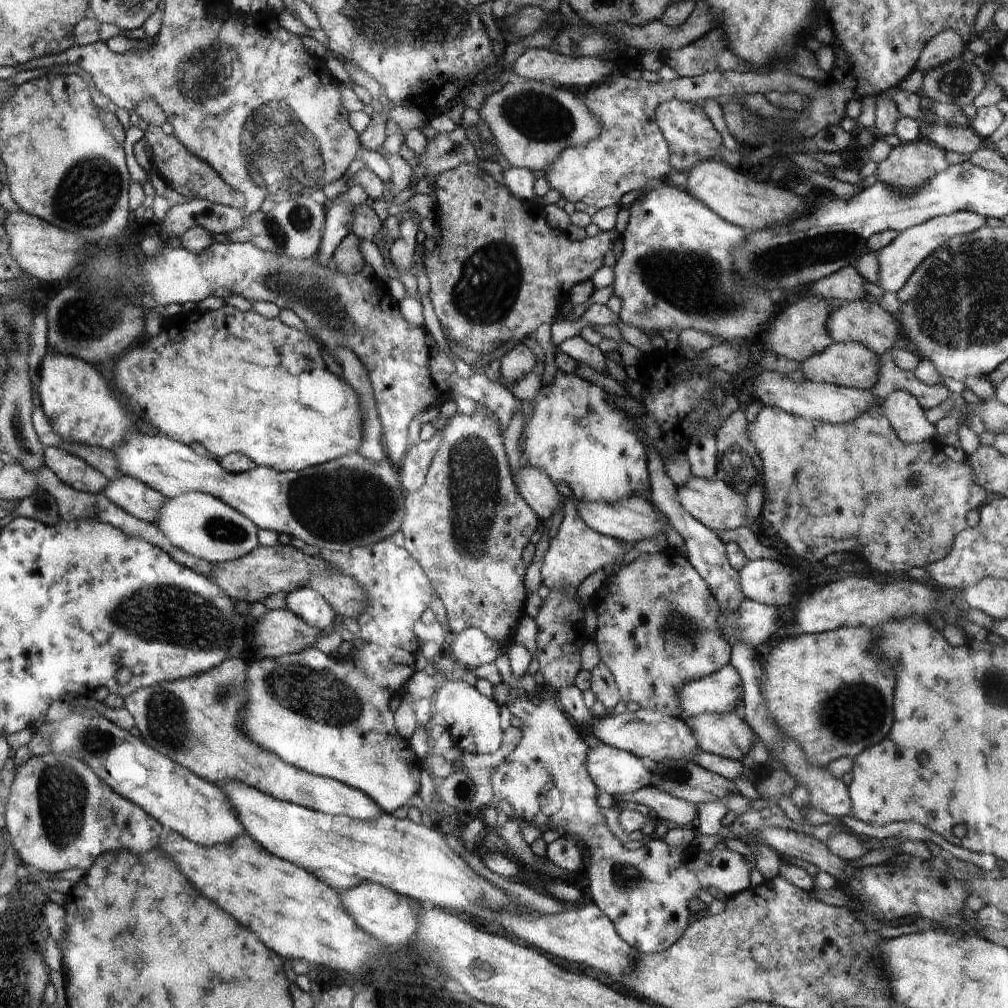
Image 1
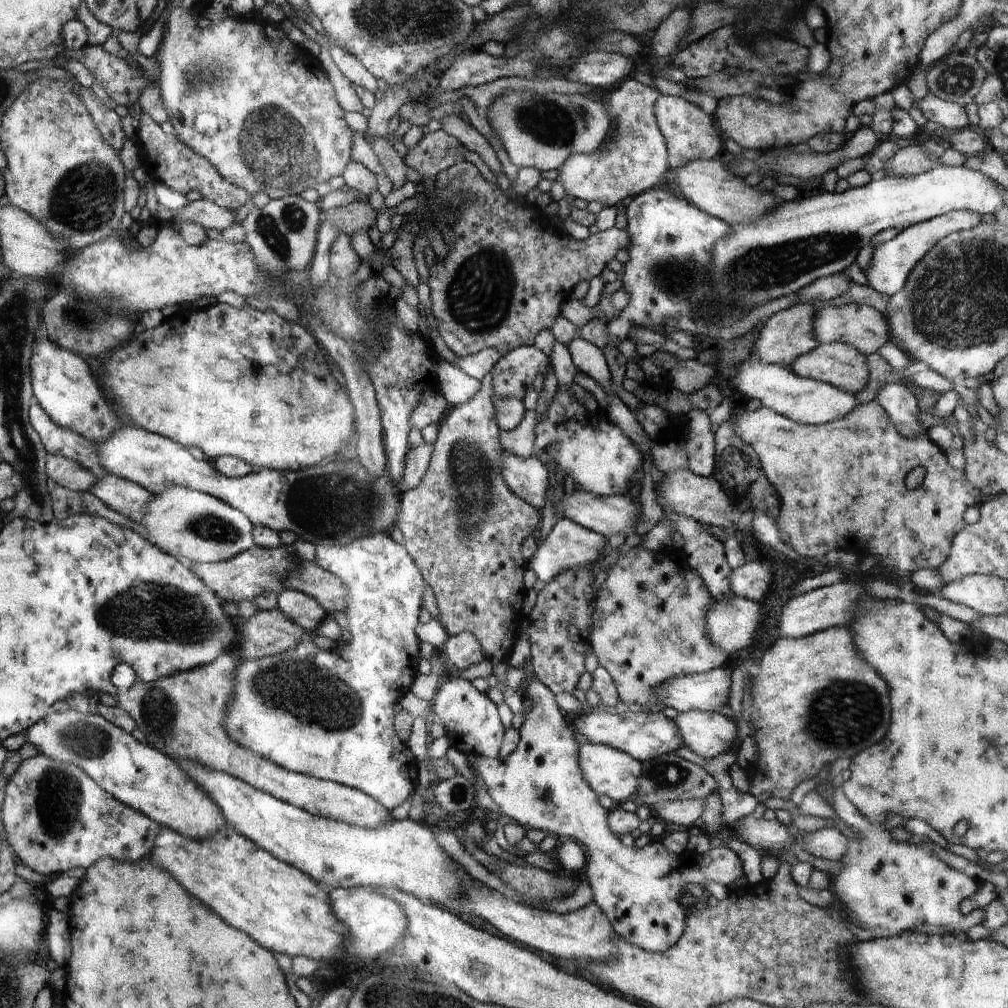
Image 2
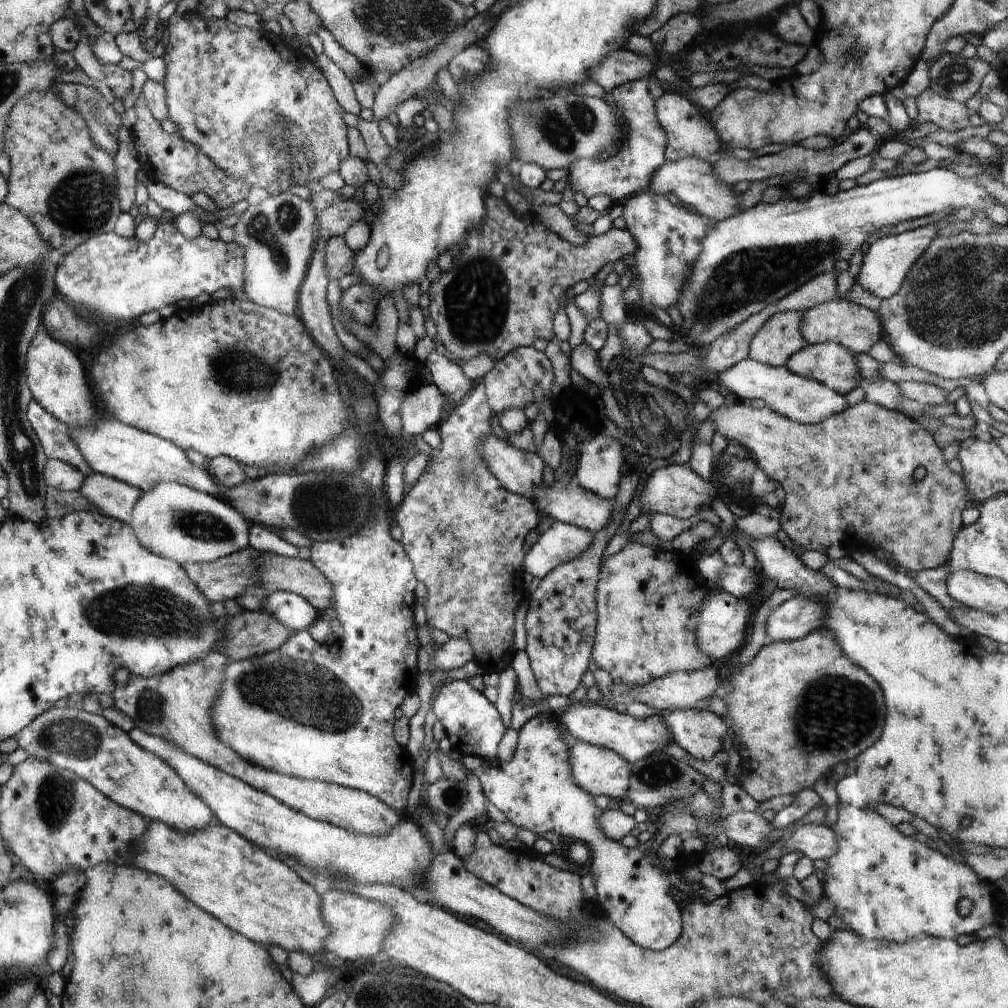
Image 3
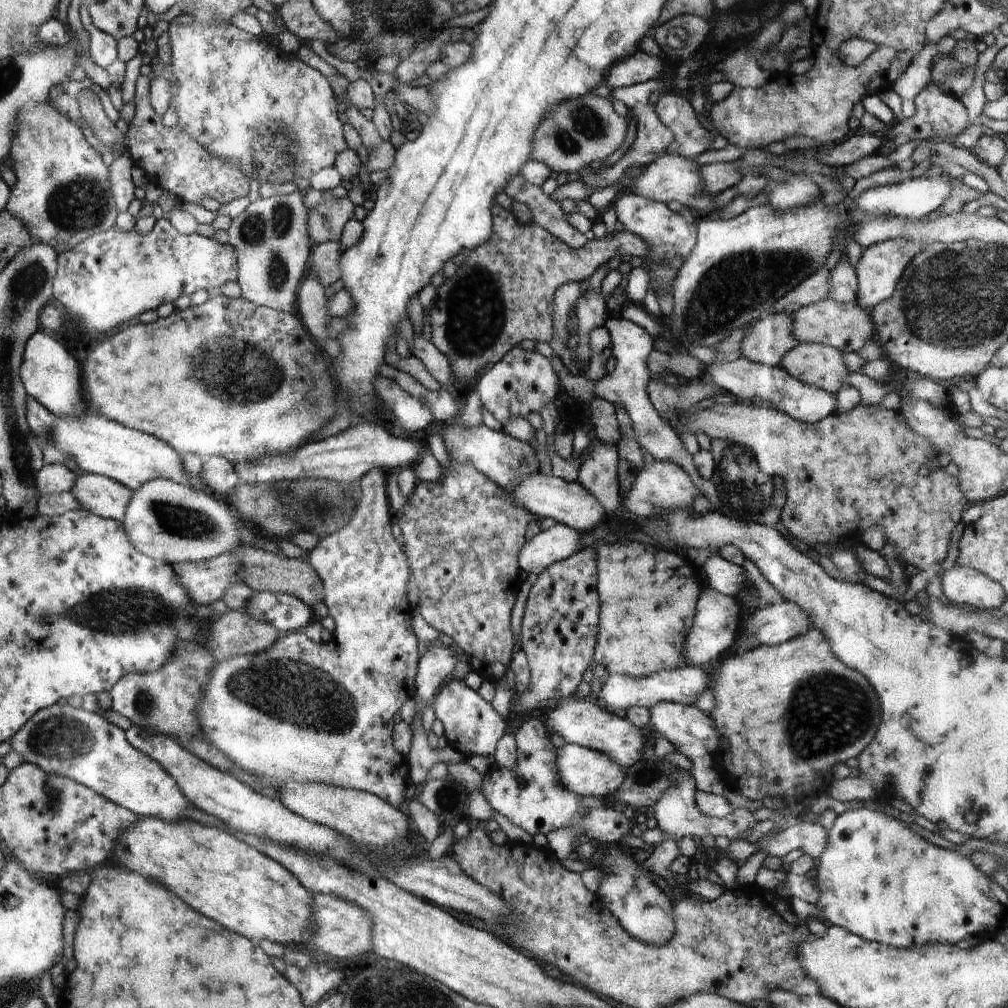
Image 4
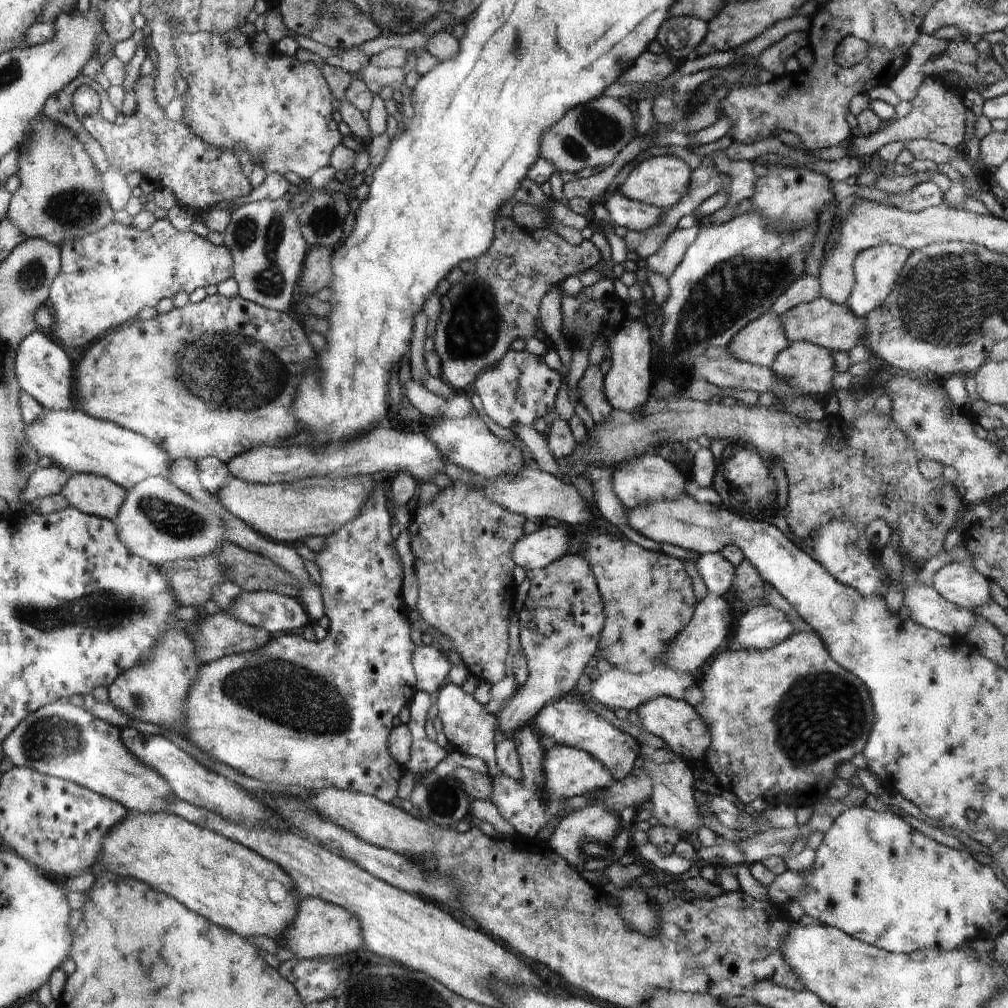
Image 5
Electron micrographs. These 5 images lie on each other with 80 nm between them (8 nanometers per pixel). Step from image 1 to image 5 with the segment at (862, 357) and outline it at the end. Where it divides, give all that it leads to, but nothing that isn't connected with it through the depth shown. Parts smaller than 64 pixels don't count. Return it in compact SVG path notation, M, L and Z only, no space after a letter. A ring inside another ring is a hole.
M794 341L781 350L770 368L783 381L809 395L833 389L835 370L832 352L808 341Z

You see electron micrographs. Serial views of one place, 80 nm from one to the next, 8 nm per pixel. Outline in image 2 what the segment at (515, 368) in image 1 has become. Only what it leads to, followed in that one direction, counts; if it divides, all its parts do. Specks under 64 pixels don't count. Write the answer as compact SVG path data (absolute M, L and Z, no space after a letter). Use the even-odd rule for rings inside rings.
M522 345L507 352L491 370L494 397L521 399L538 372L545 374L551 360L534 345Z

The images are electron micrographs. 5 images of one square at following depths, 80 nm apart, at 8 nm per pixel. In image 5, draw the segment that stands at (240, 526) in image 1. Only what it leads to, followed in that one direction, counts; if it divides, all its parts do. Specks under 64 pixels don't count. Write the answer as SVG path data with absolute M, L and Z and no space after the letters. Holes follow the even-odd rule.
M162 476L146 478L130 489L120 513L112 522L116 524L118 539L129 548L129 551L138 558L144 558L146 562L158 566L174 560L207 557L214 554L215 550L226 541L224 519L215 510L196 502L192 496L188 496Z

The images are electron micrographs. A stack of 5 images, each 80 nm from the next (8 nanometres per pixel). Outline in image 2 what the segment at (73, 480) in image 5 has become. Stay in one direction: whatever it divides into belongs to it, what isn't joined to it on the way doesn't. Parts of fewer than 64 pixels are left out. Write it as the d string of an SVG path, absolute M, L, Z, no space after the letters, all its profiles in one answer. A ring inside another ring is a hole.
M110 473L100 477L90 492L110 509L139 523L145 517L149 503L155 499L152 492L138 483Z

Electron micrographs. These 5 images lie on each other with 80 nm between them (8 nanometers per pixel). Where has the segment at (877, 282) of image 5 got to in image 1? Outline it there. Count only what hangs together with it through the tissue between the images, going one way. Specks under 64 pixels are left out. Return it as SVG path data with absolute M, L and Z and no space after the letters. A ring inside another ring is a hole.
M958 211L934 217L903 230L891 243L877 252L880 275L878 286L882 287L885 292L898 292L906 284L909 276L920 266L920 263L938 250L942 243L948 242L952 237L978 230L981 226L986 225L986 219L987 217L972 211Z

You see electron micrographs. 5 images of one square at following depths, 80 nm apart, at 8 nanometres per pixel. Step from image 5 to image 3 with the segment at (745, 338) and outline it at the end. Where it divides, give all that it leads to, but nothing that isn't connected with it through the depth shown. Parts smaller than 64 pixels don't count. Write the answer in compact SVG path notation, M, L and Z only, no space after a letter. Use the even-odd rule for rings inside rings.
M780 311L772 315L750 343L749 358L775 367L786 367L788 359L807 344L800 327L800 311Z

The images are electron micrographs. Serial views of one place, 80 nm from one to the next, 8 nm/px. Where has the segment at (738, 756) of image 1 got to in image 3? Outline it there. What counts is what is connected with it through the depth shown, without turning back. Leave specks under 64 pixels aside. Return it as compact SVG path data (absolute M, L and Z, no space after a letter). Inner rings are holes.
M698 709L666 710L660 716L684 754L709 761L723 749L722 742L729 729L723 717Z

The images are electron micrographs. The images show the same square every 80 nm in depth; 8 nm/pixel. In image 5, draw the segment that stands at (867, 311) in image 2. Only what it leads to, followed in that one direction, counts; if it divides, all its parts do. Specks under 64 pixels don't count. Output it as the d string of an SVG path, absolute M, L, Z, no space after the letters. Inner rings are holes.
M825 295L816 297L812 302L795 306L779 315L788 341L808 341L823 346L831 352L846 351L862 342L863 318L851 312L846 305L828 300Z

